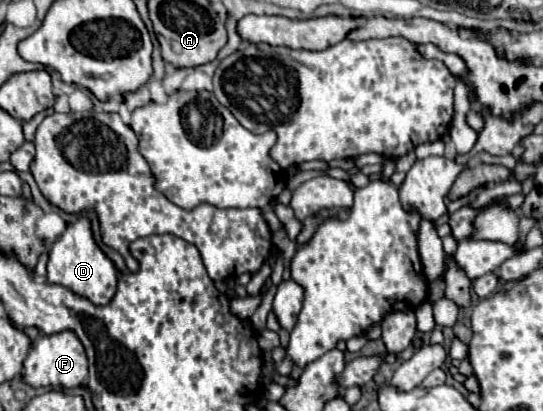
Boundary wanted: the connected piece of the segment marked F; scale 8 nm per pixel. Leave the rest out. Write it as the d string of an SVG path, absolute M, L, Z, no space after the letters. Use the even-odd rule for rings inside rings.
M61 331L53 335L41 335L31 347L23 363L23 379L31 387L63 387L73 389L83 385L87 379L87 355L83 343L73 331Z

